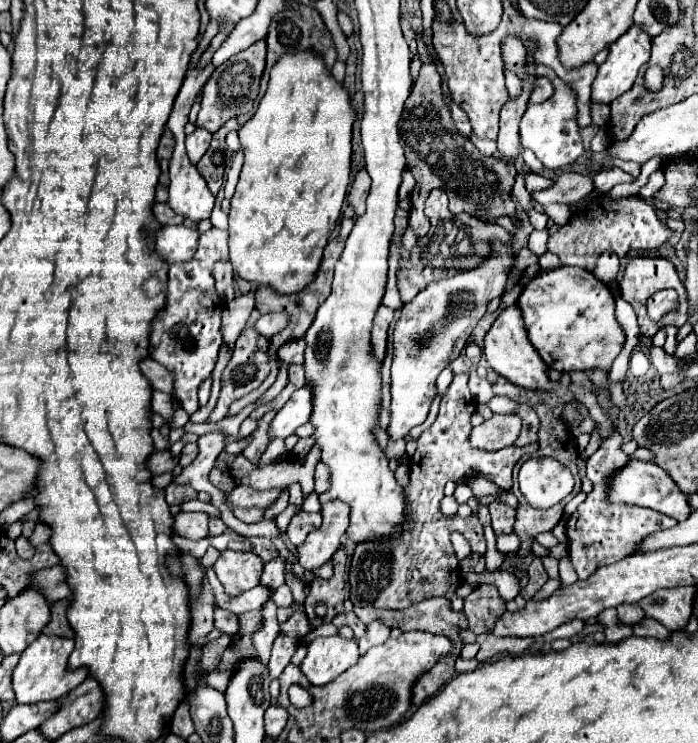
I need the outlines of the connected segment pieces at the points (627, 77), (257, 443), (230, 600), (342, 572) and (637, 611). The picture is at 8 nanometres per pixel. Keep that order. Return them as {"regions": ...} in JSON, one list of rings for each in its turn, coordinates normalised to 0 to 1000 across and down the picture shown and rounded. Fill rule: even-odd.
{"regions":[[[[905,34],[885,55],[880,55],[871,63],[871,77],[857,90],[857,101],[848,112],[848,136],[877,139],[885,128],[897,125],[905,117],[908,106],[914,104],[914,93],[931,79],[931,66],[934,66],[934,50],[917,34]]],[[[384,553],[375,564],[370,564],[370,575],[367,575],[367,580],[361,583],[361,594],[352,599],[352,604],[347,607],[347,612],[355,618],[355,620],[361,620],[361,623],[367,623],[370,620],[370,615],[375,612],[375,607],[384,602],[384,591],[381,591],[381,575],[387,572],[387,564],[395,559],[395,553]]],[[[304,763],[295,766],[295,777],[298,777],[298,785],[304,787],[307,793],[307,803],[309,803],[309,812],[324,820],[324,822],[332,822],[338,828],[344,825],[352,825],[352,822],[370,822],[372,817],[378,817],[378,812],[387,806],[390,801],[390,793],[384,793],[381,787],[367,787],[364,793],[352,795],[350,801],[341,801],[341,803],[330,803],[324,801],[318,785],[312,782],[309,771]]],[[[486,738],[477,750],[477,774],[473,779],[453,779],[444,785],[444,801],[438,803],[438,812],[436,812],[436,822],[447,838],[447,844],[456,844],[461,838],[470,838],[476,836],[484,825],[490,825],[490,812],[496,806],[493,801],[493,790],[496,786],[496,770],[497,770],[497,747]],[[456,812],[464,812],[470,825],[467,830],[456,830],[450,825],[453,814]]],[[[891,812],[888,817],[885,817],[885,830],[897,838],[897,841],[905,841],[905,838],[911,838],[911,836],[917,836],[920,830],[923,830],[923,822],[911,814],[911,812]]]]}

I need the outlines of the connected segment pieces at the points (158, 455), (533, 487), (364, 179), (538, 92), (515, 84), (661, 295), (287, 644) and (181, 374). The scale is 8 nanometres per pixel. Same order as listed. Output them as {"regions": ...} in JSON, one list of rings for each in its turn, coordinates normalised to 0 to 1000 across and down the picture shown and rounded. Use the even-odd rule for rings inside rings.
{"regions":[[[[221,607],[212,618],[209,618],[209,629],[218,639],[232,639],[238,634],[246,634],[255,626],[255,615],[246,615],[244,607]]],[[[759,615],[742,637],[745,661],[765,685],[785,685],[819,661],[817,634],[794,615]]],[[[516,227],[513,236],[507,238],[504,252],[501,252],[501,260],[499,260],[499,273],[504,276],[504,281],[507,281],[510,289],[519,289],[521,281],[524,281],[521,276],[524,276],[527,257],[530,257],[530,238],[524,236],[521,227]]],[[[768,104],[765,106],[765,120],[759,125],[756,139],[777,139],[777,136],[788,133],[788,128],[791,128],[791,112],[779,104]]],[[[725,96],[725,117],[728,117],[728,128],[731,133],[739,133],[745,125],[748,125],[748,109],[734,98],[734,96]]],[[[954,389],[940,393],[927,405],[926,416],[934,431],[946,431],[948,424],[971,412],[971,398],[967,390]]],[[[401,852],[390,868],[390,882],[387,882],[387,911],[395,914],[401,908],[401,903],[415,892],[421,876],[424,876],[424,863],[407,852]]],[[[309,306],[298,308],[287,316],[284,338],[278,349],[264,357],[249,357],[241,365],[241,394],[238,408],[226,419],[218,432],[215,445],[215,480],[235,491],[249,507],[249,526],[246,534],[266,550],[272,559],[284,550],[284,521],[292,510],[301,507],[312,470],[318,464],[315,432],[321,408],[315,405],[304,362],[309,354],[327,354],[327,311],[315,311]]]]}

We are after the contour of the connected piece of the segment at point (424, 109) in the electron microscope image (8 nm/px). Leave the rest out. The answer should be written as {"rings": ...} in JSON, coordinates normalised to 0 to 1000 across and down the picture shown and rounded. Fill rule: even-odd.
{"rings":[[[605,87],[602,101],[587,122],[573,160],[573,192],[582,206],[585,230],[596,241],[596,252],[587,262],[587,306],[596,322],[613,314],[613,295],[607,292],[607,271],[622,252],[630,252],[645,265],[645,284],[673,287],[696,300],[711,300],[713,292],[736,292],[739,276],[731,265],[731,254],[739,241],[736,219],[719,211],[693,211],[673,187],[662,184],[648,166],[645,147],[633,139],[630,101],[622,87]]]}

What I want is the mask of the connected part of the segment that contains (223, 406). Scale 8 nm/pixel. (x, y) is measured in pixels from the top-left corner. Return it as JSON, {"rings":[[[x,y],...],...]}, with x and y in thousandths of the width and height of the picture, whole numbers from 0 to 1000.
{"rings":[[[350,443],[341,454],[341,459],[335,462],[335,475],[332,475],[332,483],[327,486],[321,502],[318,502],[318,526],[315,526],[315,534],[312,534],[312,542],[307,548],[307,553],[301,556],[298,567],[304,569],[312,569],[318,567],[321,561],[327,561],[327,553],[330,553],[330,545],[355,532],[358,526],[364,526],[367,521],[372,521],[372,515],[384,507],[387,502],[387,491],[384,491],[384,454],[372,451],[367,443]]]}

